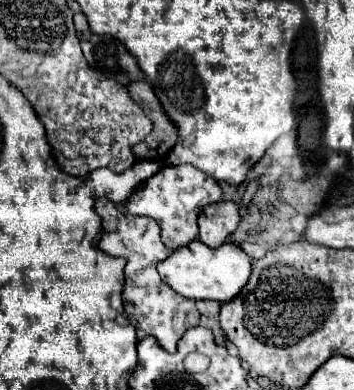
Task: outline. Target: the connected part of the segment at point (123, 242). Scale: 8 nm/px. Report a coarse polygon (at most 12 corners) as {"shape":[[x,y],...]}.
{"shape":[[105,207],[99,249],[125,257],[129,321],[169,351],[199,325],[167,287],[169,257],[149,217]]}

